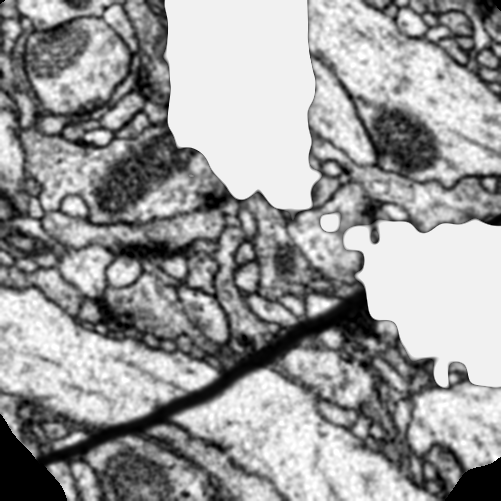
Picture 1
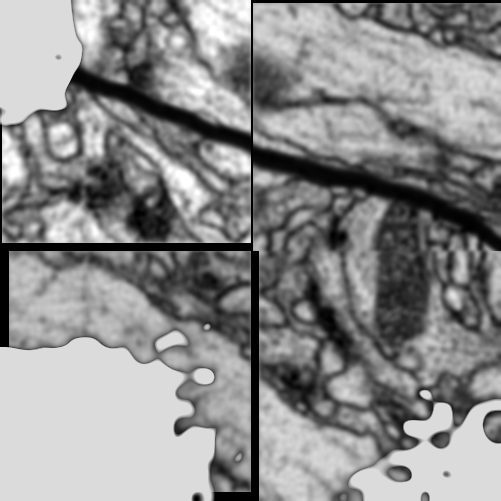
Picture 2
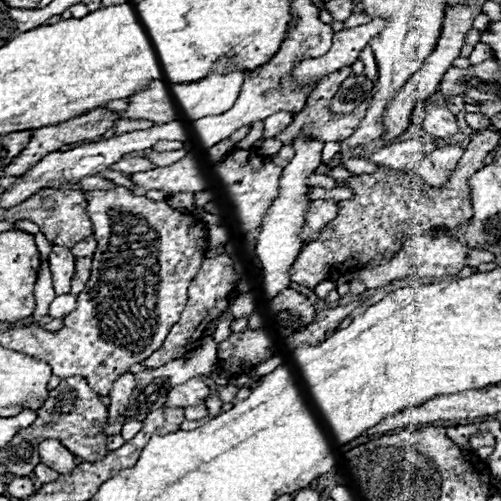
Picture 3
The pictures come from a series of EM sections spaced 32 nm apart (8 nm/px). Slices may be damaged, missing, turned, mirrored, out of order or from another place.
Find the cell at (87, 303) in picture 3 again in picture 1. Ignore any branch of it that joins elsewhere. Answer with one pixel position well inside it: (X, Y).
(180, 166)

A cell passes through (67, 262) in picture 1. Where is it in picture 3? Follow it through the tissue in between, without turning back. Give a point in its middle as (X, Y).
(194, 393)

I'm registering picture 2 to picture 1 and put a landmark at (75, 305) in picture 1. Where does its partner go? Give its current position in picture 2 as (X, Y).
(335, 415)

